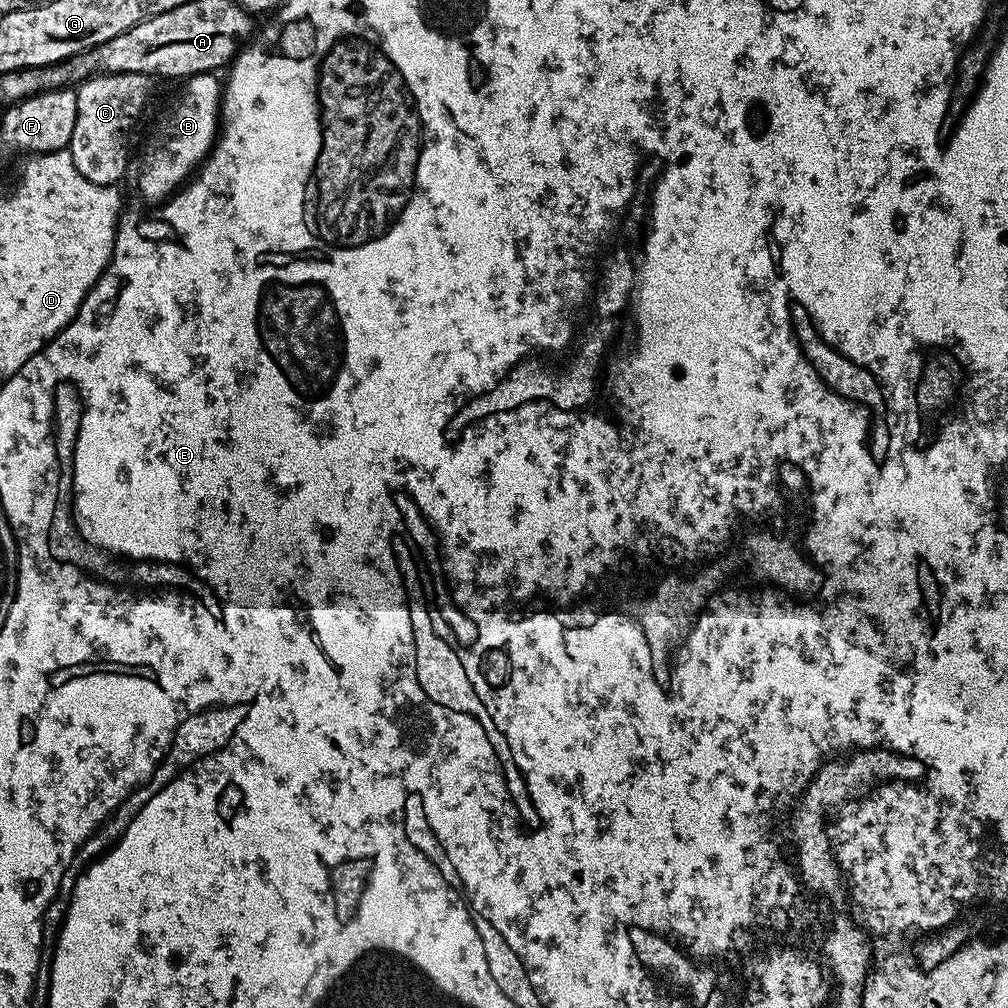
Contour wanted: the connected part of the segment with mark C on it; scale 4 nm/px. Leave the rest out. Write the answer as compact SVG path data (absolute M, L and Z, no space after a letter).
M101 72L83 80L75 89L78 98L78 118L74 118L74 134L70 134L68 152L74 158L74 166L82 178L101 186L116 186L124 175L129 175L130 160L128 155L132 152L132 131L152 96L153 77L133 72Z

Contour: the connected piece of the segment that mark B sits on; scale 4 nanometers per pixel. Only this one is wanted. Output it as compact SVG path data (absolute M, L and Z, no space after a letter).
M203 72L197 76L189 76L183 81L180 97L165 110L160 116L160 121L152 128L152 137L140 156L140 161L135 161L134 176L136 172L136 188L144 200L163 202L177 191L204 163L209 152L212 151L216 137L222 123L222 84L216 81L217 77L210 72Z

